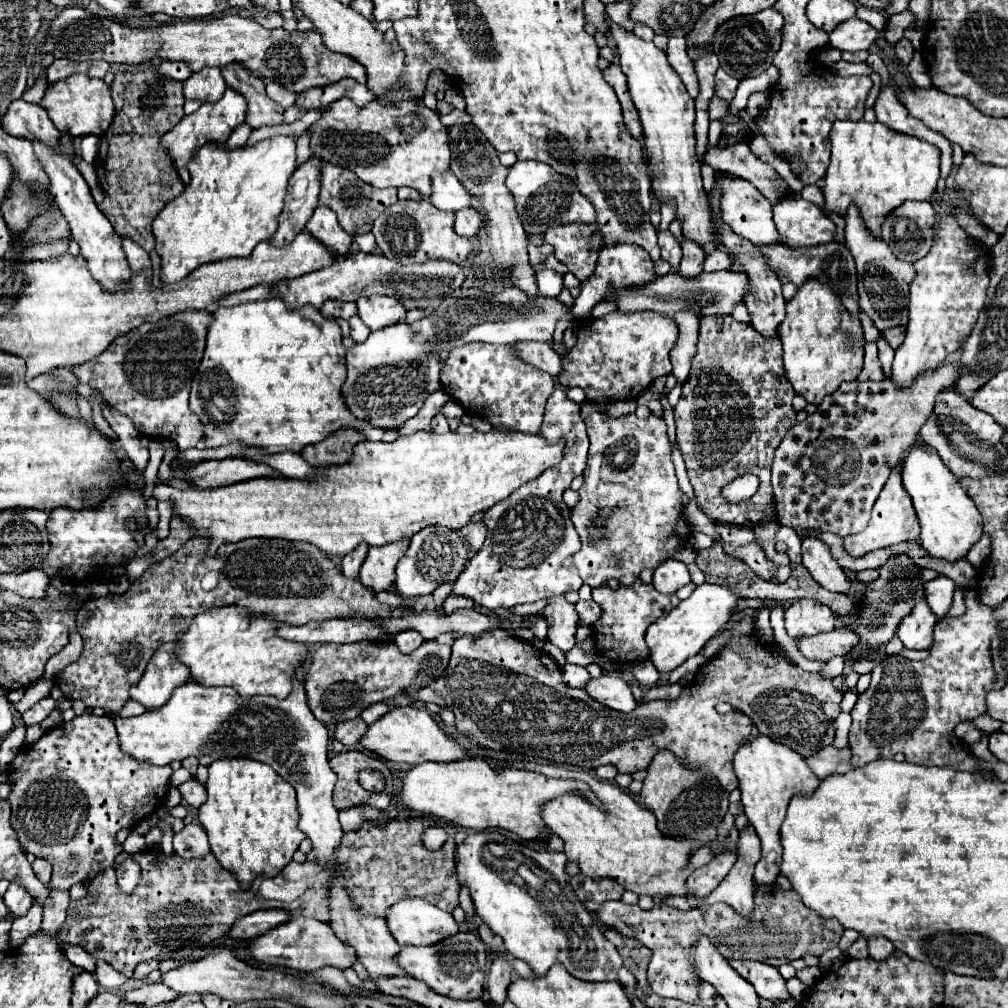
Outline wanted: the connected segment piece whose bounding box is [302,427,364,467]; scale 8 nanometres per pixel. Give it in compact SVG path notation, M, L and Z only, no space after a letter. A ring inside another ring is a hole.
M342 429L332 433L332 437L308 445L302 451L302 457L312 465L312 467L328 467L328 465L342 465L350 459L352 447L356 443L364 441L364 435L358 433L356 429Z

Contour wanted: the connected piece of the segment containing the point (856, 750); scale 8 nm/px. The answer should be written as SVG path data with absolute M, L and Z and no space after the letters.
M968 589L964 593L964 601L966 601L966 613L958 619L940 619L936 623L936 629L934 629L934 645L930 649L930 657L926 657L924 661L910 661L910 659L904 659L900 655L892 655L892 657L886 657L882 663L878 663L878 667L872 671L872 683L870 687L858 695L858 701L854 705L854 709L850 711L852 715L852 727L850 727L850 737L848 737L848 747L852 751L852 767L866 767L868 763L876 761L876 759L892 759L896 753L904 753L906 755L906 761L908 763L914 763L914 765L934 765L934 767L952 767L952 769L966 769L966 771L978 771L982 773L980 769L976 769L978 765L978 759L972 757L966 747L960 743L960 739L956 739L954 735L954 727L960 723L960 721L970 721L978 715L984 715L986 713L986 693L992 691L992 689L1000 689L1004 685L1004 681L996 679L996 673L994 673L994 667L992 667L992 657L990 657L990 637L996 633L996 619L994 619L994 611L990 607L986 607L984 603L978 603L978 597L976 597L976 591L974 589Z

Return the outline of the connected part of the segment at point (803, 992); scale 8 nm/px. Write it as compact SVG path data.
M790 979L790 981L786 983L786 987L788 987L788 991L790 991L792 999L794 999L794 1001L798 1001L798 1003L802 1003L802 1001L806 999L808 991L810 991L810 989L808 989L802 981L798 981L798 979Z

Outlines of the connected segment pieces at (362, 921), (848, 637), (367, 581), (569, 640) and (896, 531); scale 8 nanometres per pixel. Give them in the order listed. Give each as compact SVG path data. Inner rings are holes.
M340 885L332 887L332 897L330 897L330 927L334 929L336 937L340 937L344 943L352 945L358 951L358 961L368 969L368 973L372 975L372 979L408 975L396 963L396 955L400 953L400 945L392 937L386 921L380 919L380 917L362 915L360 909L354 907L352 899L348 899L348 893Z
M848 627L834 629L826 635L816 635L816 637L804 637L798 641L800 651L808 659L822 659L828 661L832 657L844 657L850 655L854 645L858 645L860 637Z
M400 541L400 543L390 543L384 547L372 547L362 563L360 569L360 583L364 587L378 591L386 591L394 585L394 569L400 561L400 557L406 553L408 549L408 541Z
M564 595L550 597L548 607L544 609L548 621L548 641L560 647L564 653L576 645L576 630L579 617L575 606L570 605Z
M898 465L892 475L888 477L878 501L874 503L872 509L872 519L868 523L868 527L856 535L848 535L844 537L844 551L848 551L848 555L852 557L862 557L874 549L882 549L882 547L890 547L902 541L914 541L920 533L920 525L916 519L916 511L912 507L912 499L910 495L904 491L902 485L902 465ZM892 505L892 507L890 507Z

